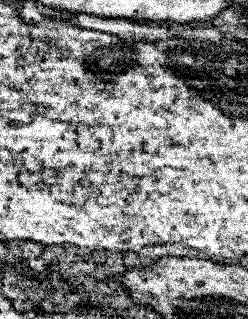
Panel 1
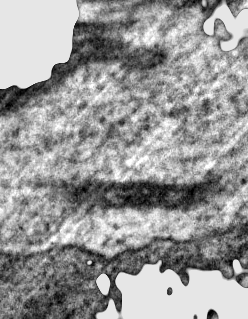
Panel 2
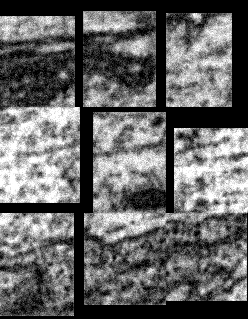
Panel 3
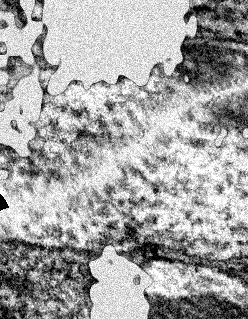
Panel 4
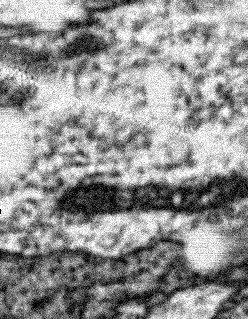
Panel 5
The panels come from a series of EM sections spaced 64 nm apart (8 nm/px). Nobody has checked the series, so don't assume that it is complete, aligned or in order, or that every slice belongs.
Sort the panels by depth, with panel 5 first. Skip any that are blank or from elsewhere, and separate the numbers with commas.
5, 2, 3, 1, 4

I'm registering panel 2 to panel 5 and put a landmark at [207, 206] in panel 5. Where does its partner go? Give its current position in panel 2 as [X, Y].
[200, 203]

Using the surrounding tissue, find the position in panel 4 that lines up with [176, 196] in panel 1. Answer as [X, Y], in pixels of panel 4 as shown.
[168, 200]

